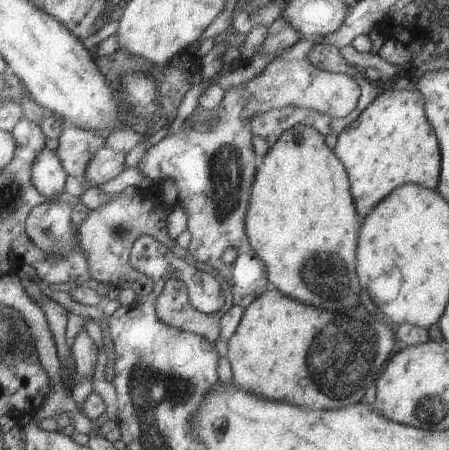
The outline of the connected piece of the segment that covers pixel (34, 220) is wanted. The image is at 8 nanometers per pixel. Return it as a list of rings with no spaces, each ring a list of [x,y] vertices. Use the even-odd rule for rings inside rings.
[[[58,199],[47,200],[30,210],[25,224],[26,233],[38,248],[48,254],[55,254],[60,258],[64,255],[68,256],[76,246],[76,230],[72,225],[71,214],[71,207],[66,202]]]

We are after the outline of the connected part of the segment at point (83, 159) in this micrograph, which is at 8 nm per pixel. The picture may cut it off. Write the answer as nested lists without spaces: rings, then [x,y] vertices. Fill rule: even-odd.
[[[67,123],[55,151],[66,175],[82,179],[94,154],[104,146],[106,138],[94,131],[86,131]]]

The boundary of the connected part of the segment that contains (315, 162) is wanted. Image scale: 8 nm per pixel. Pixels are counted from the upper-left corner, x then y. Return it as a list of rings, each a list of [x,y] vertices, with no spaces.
[[[296,124],[278,138],[266,156],[259,159],[246,210],[245,228],[252,250],[266,266],[271,288],[296,302],[342,310],[358,304],[360,282],[356,274],[356,242],[362,219],[354,206],[346,168],[326,146],[325,138],[312,126]]]

